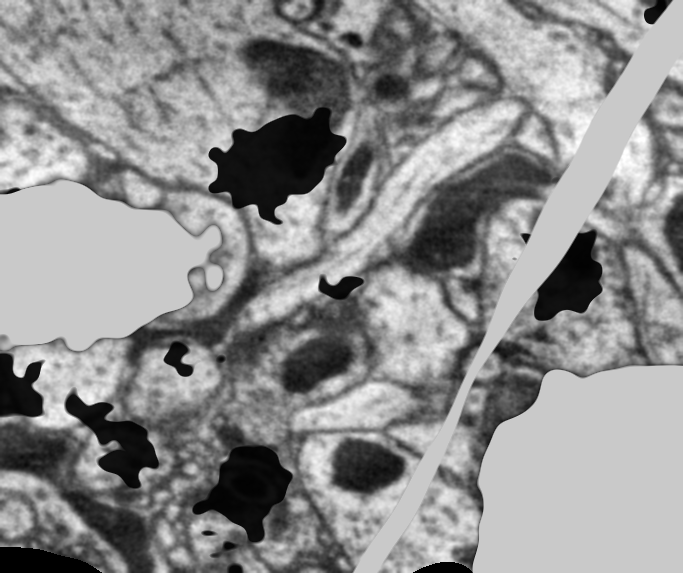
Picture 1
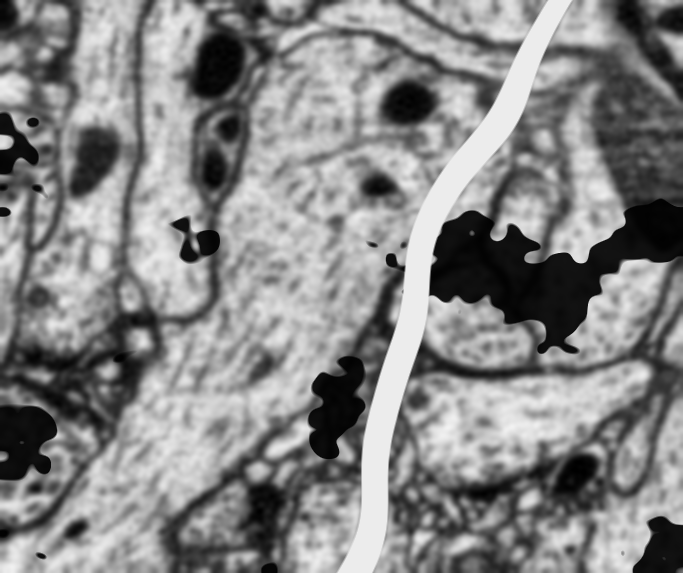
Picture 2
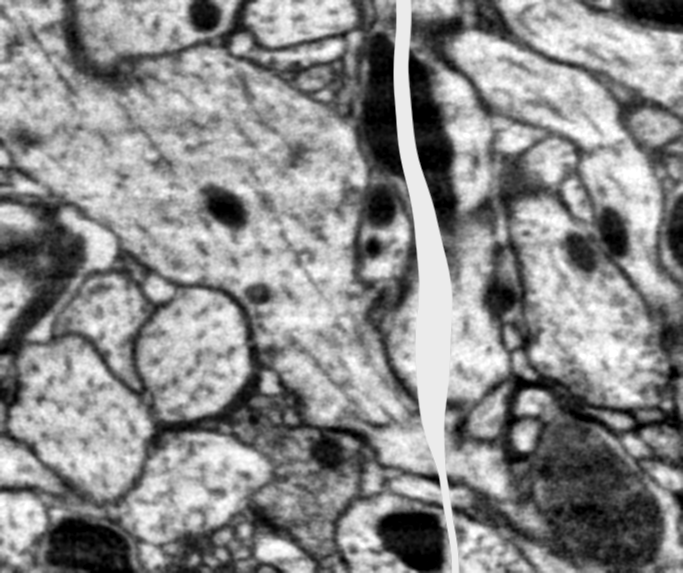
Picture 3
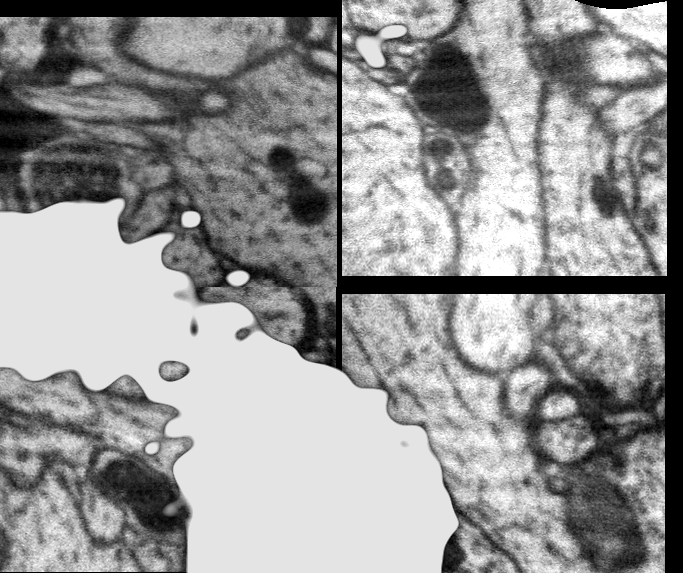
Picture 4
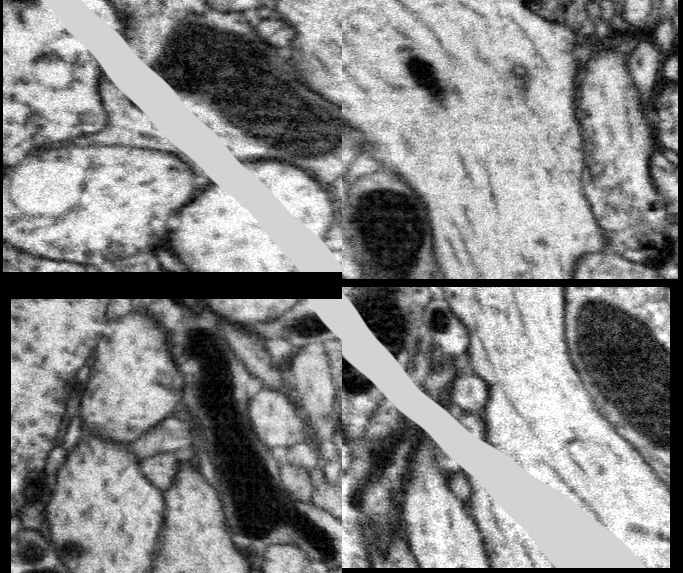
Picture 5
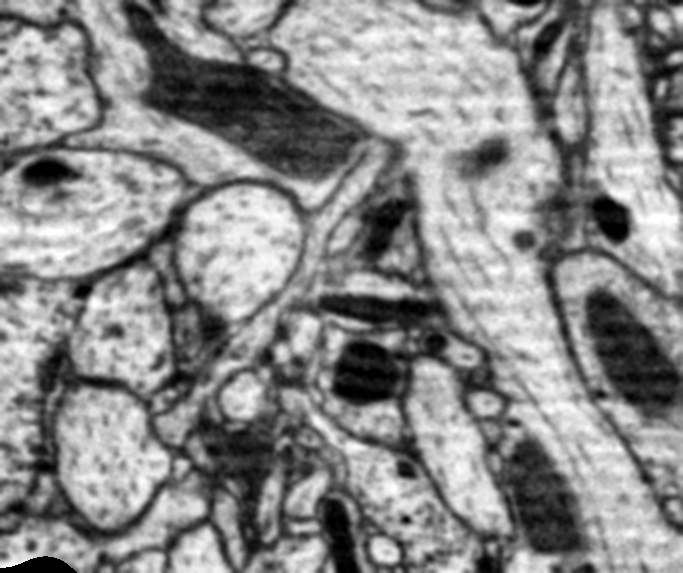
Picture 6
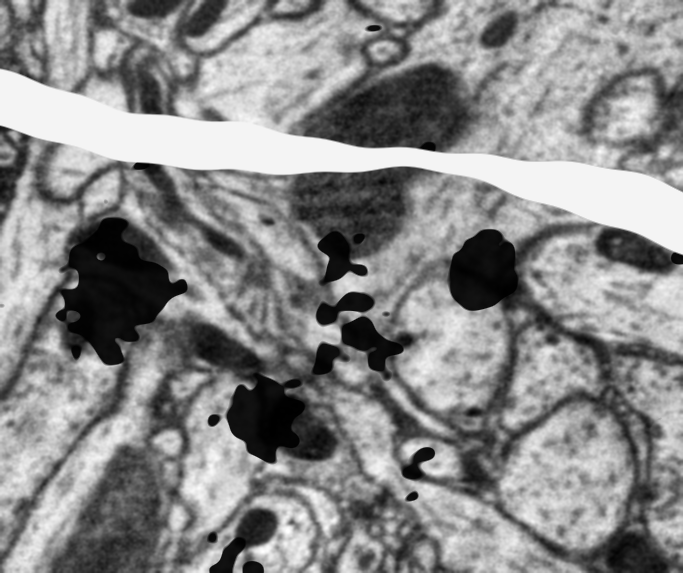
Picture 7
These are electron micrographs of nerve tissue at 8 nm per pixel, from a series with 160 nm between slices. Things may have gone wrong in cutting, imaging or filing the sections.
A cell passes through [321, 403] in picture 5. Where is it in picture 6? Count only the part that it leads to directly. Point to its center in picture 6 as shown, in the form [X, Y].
[304, 331]

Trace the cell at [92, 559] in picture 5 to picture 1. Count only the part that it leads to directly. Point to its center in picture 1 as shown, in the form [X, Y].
[64, 360]

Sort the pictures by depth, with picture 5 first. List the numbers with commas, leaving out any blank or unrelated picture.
5, 6, 7, 1, 3, 4, 2

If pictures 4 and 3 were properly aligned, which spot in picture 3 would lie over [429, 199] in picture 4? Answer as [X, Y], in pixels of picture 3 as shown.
[368, 256]

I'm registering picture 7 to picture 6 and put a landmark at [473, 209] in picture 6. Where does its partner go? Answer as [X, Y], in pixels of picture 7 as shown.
[188, 260]

